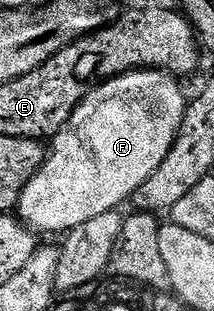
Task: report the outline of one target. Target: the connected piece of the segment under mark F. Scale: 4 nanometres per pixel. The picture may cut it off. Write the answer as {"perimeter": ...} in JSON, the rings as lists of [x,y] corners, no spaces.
{"perimeter":[[[141,70],[127,72],[124,76],[115,76],[113,80],[96,85],[74,110],[66,126],[62,126],[62,130],[52,137],[44,164],[20,195],[19,219],[40,234],[67,234],[73,228],[82,226],[82,222],[98,218],[98,214],[117,211],[123,200],[131,201],[138,186],[142,186],[158,170],[158,166],[162,166],[184,124],[186,99],[180,84],[177,77],[166,72]]]}

